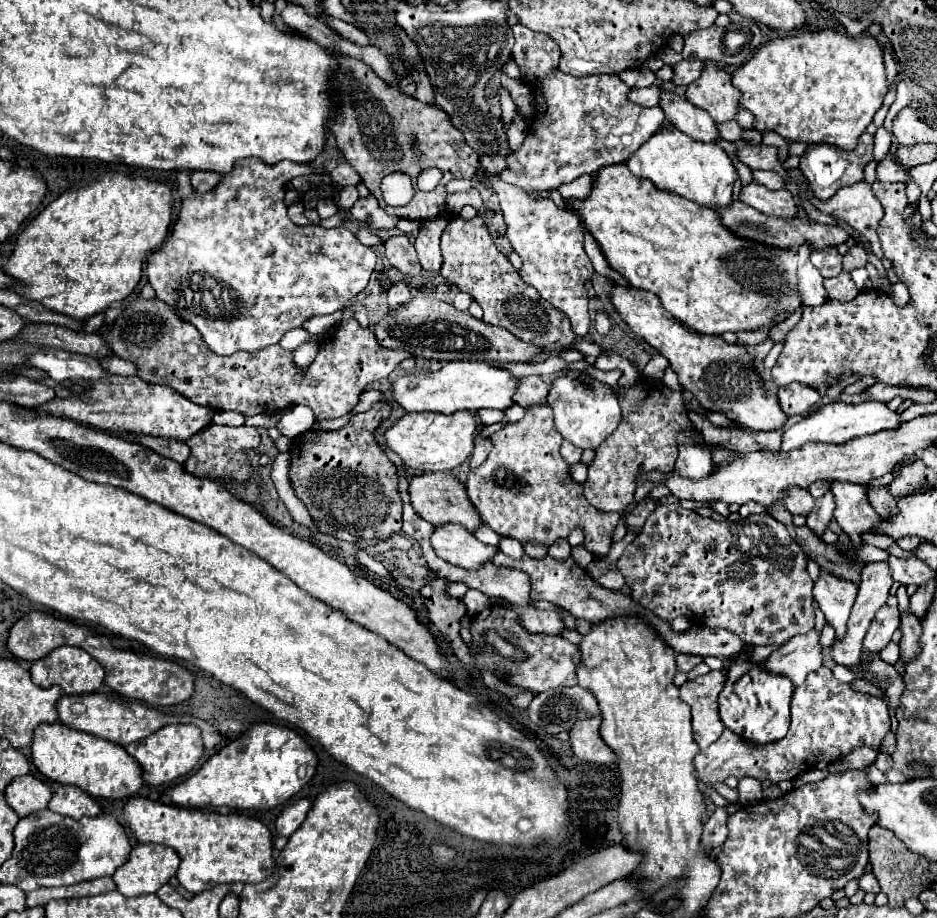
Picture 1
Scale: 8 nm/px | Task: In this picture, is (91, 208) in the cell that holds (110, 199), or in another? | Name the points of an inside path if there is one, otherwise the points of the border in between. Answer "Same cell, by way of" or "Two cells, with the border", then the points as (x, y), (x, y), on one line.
Same cell, by way of (100, 204)

